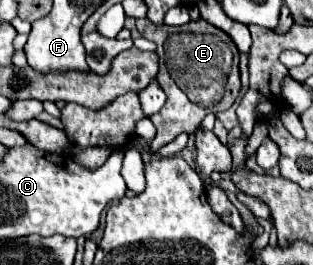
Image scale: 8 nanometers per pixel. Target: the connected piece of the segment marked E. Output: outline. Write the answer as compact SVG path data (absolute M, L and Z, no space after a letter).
M139 18L137 30L141 32L141 36L157 44L157 80L167 94L165 106L151 116L151 122L157 128L157 136L149 142L149 146L155 152L157 148L169 144L181 132L195 134L197 126L207 114L219 112L221 108L231 108L231 104L239 96L239 74L231 76L231 70L239 70L239 50L223 30L213 28L203 18L191 20L183 26L157 26L147 18Z

